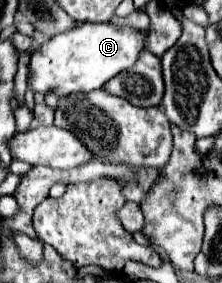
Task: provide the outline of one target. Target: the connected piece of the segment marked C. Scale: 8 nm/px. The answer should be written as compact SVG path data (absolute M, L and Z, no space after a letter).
M82 23L64 35L56 35L30 53L28 69L32 73L32 89L40 93L54 91L58 97L100 89L140 59L148 35L150 31L114 23Z

